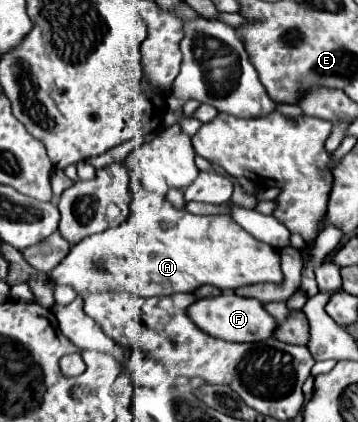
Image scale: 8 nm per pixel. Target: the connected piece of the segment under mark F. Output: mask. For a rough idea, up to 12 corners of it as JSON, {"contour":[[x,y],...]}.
{"contour":[[232,290],[197,299],[187,315],[225,341],[263,341],[277,323]]}

